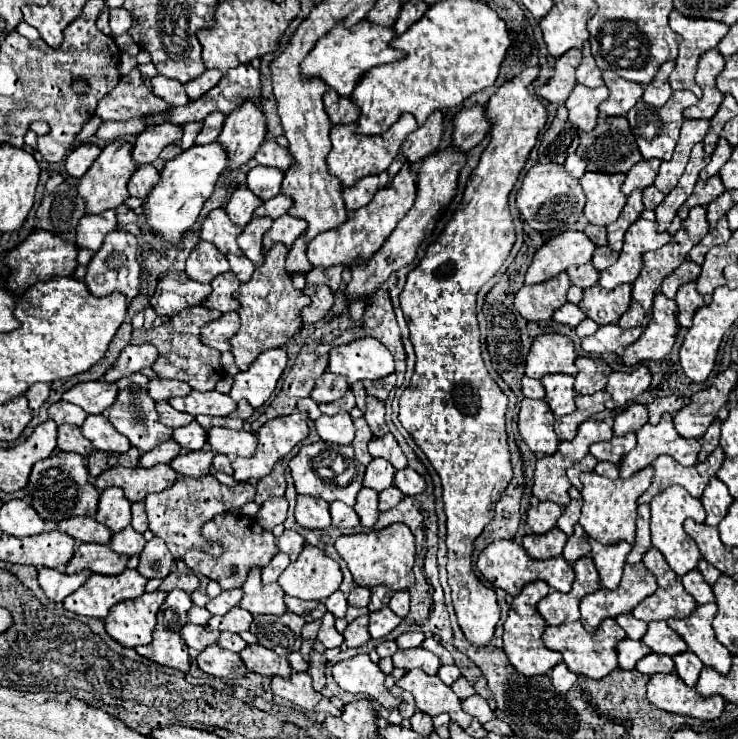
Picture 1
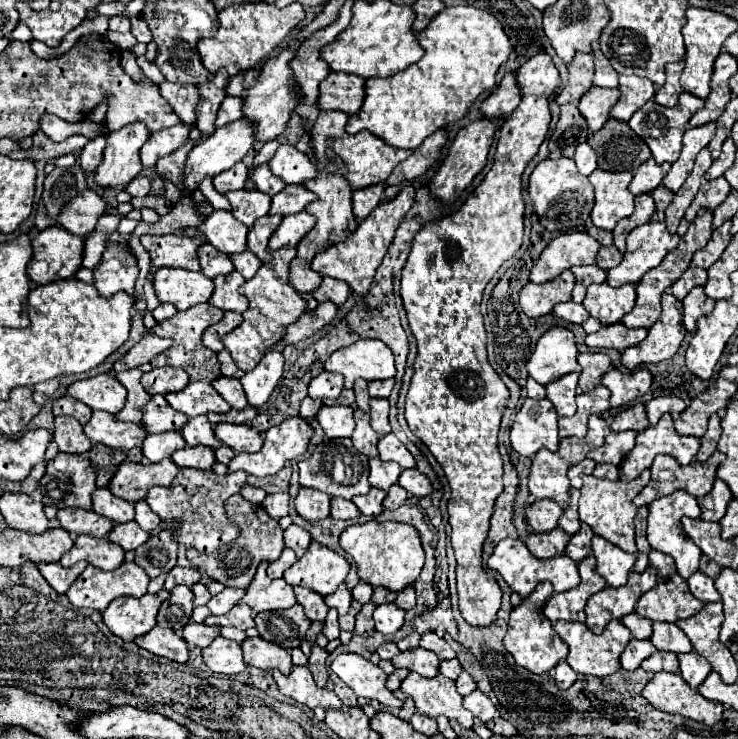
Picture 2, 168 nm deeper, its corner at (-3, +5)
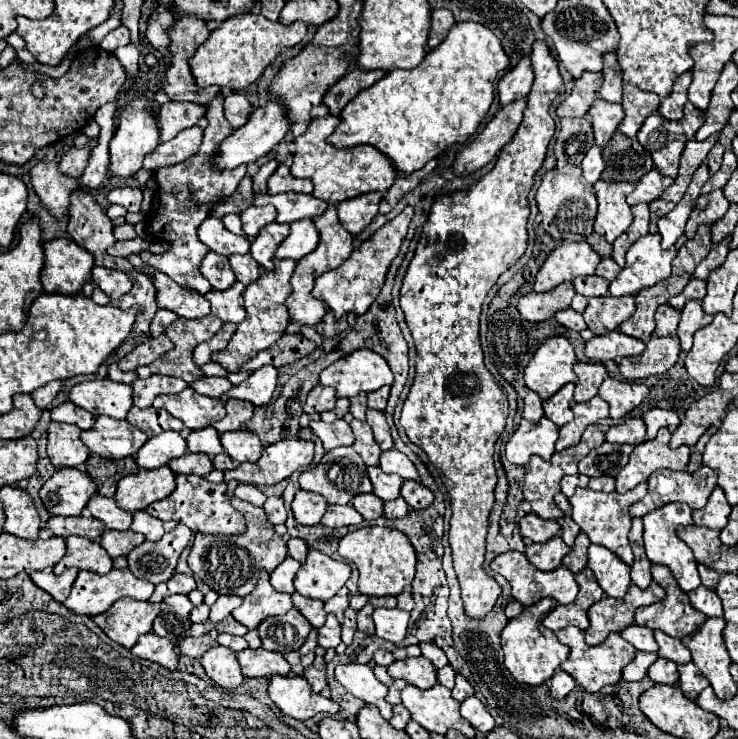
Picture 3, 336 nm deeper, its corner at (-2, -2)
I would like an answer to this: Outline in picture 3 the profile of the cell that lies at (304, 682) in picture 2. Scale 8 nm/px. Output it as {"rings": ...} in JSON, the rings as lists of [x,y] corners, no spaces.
{"rings":[[[297,675],[271,677],[269,697],[285,715],[291,715],[301,721],[307,721],[319,713],[335,715],[339,711],[339,705],[333,699],[325,699],[313,693],[309,681]]]}

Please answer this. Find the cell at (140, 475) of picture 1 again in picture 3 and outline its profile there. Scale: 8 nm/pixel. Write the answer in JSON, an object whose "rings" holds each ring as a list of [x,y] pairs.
{"rings":[[[163,465],[159,469],[141,469],[139,473],[125,475],[117,483],[115,501],[121,509],[133,513],[137,509],[145,509],[153,501],[165,499],[175,489],[175,473]]]}

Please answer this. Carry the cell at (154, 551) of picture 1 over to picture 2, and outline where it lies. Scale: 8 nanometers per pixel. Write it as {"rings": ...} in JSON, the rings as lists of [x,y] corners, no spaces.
{"rings":[[[160,530],[156,536],[150,536],[140,548],[136,548],[134,562],[150,576],[156,578],[160,574],[170,572],[176,566],[176,538],[172,530]]]}

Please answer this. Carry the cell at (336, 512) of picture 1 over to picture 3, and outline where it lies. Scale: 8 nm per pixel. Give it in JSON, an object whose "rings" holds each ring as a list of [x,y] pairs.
{"rings":[[[329,505],[323,519],[323,525],[327,527],[351,527],[363,523],[363,517],[353,509],[353,507],[339,507],[339,505]]]}

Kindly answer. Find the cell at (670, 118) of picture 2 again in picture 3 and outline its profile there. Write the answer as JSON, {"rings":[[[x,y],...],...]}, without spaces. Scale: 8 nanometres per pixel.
{"rings":[[[685,103],[685,115],[679,121],[669,121],[657,113],[649,115],[637,133],[637,141],[651,153],[661,175],[677,177],[679,157],[695,131],[705,123],[705,113],[693,103]]]}

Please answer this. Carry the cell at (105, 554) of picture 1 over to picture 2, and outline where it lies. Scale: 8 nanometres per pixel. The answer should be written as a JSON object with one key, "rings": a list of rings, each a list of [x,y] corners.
{"rings":[[[78,536],[74,540],[74,546],[62,556],[60,564],[64,568],[70,568],[78,560],[86,560],[100,570],[116,570],[124,562],[124,550],[106,538]]]}

